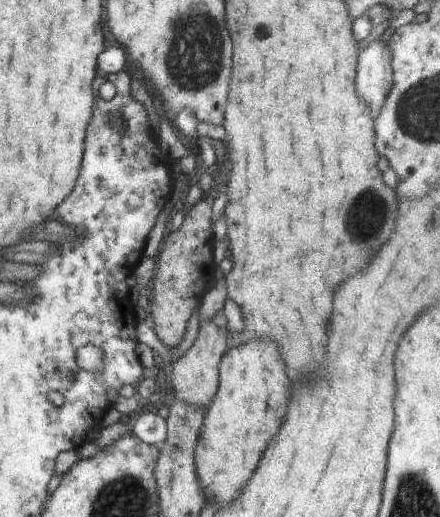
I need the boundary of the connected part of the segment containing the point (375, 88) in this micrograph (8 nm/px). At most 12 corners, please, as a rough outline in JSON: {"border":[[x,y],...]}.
{"border":[[387,34],[357,58],[356,92],[380,114],[392,88]]}

